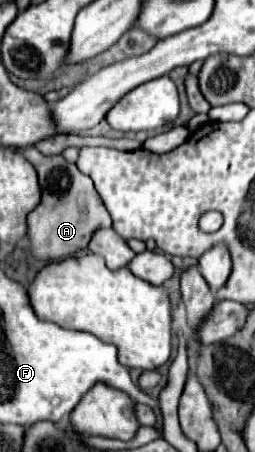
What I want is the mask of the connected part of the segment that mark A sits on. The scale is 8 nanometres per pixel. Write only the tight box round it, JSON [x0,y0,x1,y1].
[19,146,111,260]

